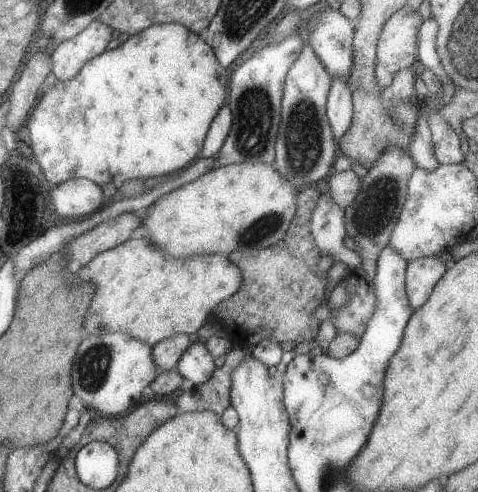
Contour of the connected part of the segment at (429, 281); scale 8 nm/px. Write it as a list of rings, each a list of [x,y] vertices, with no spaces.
[[[435,255],[407,262],[405,292],[411,309],[419,308],[427,300],[435,282],[441,278],[448,265]]]

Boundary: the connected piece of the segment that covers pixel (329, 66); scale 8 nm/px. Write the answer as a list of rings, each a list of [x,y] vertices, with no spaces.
[[[321,10],[315,28],[309,32],[309,46],[325,72],[335,80],[349,80],[353,66],[352,38],[354,22],[347,20],[338,10]]]

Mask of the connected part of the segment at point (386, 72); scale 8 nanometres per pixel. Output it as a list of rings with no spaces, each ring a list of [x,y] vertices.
[[[403,6],[383,23],[376,42],[376,83],[388,90],[393,75],[404,68],[416,68],[417,33],[422,23],[417,10]]]

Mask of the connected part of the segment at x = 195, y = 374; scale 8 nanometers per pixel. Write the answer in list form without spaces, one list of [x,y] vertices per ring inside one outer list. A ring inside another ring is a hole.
[[[194,342],[183,350],[175,369],[181,376],[191,380],[193,385],[198,385],[205,382],[215,370],[213,360],[203,343]]]

